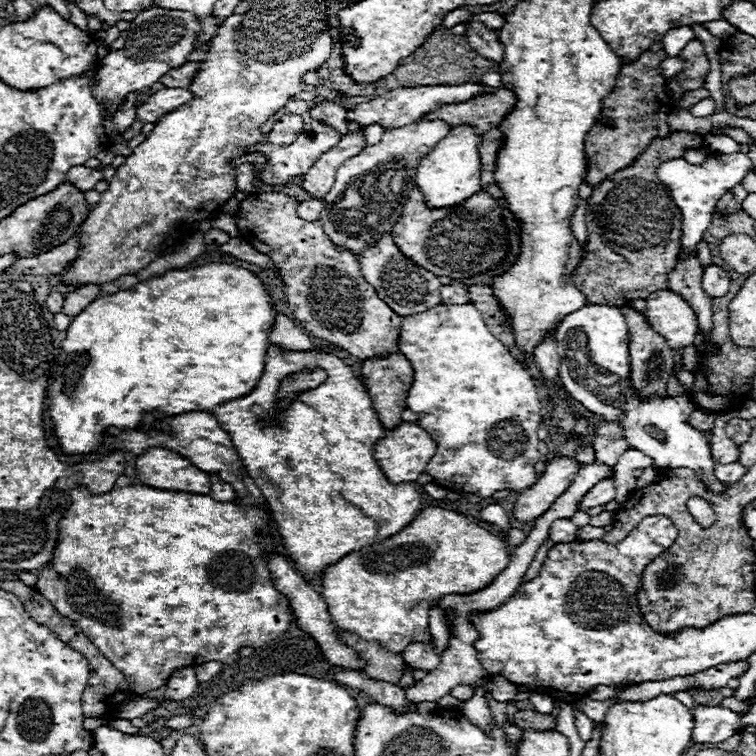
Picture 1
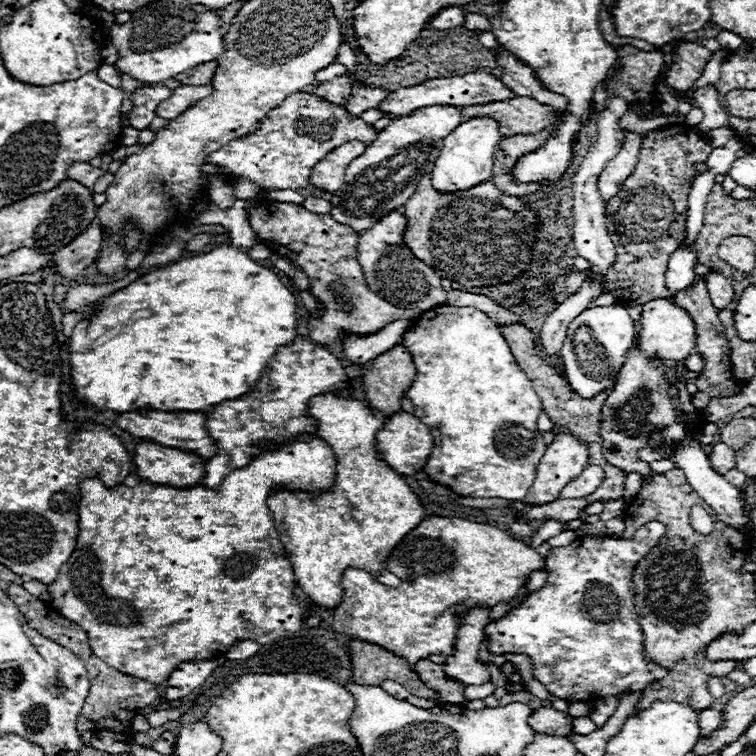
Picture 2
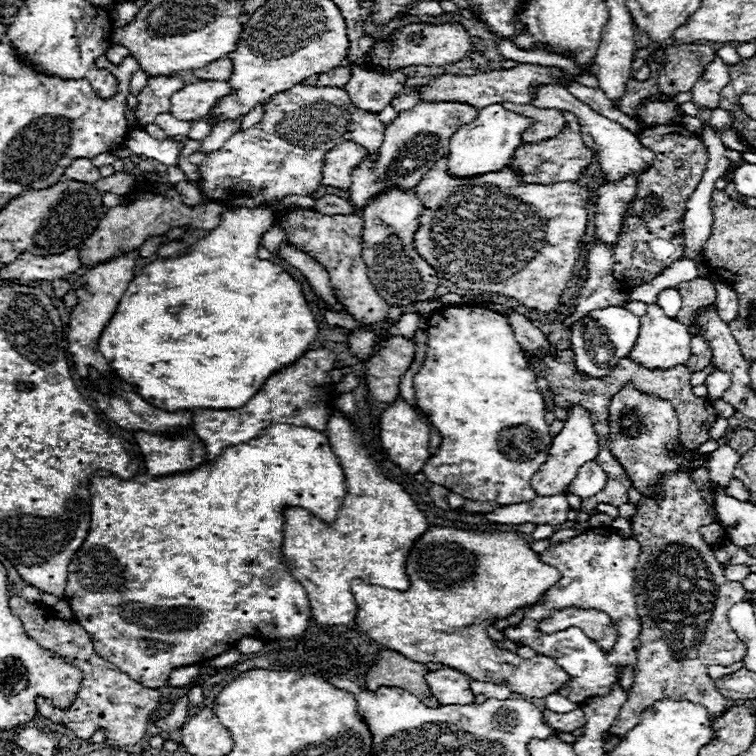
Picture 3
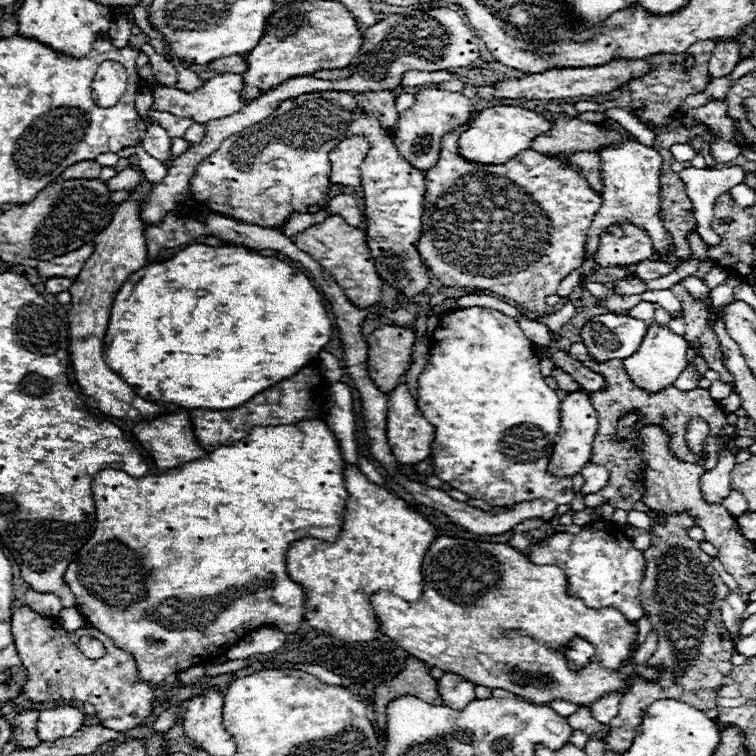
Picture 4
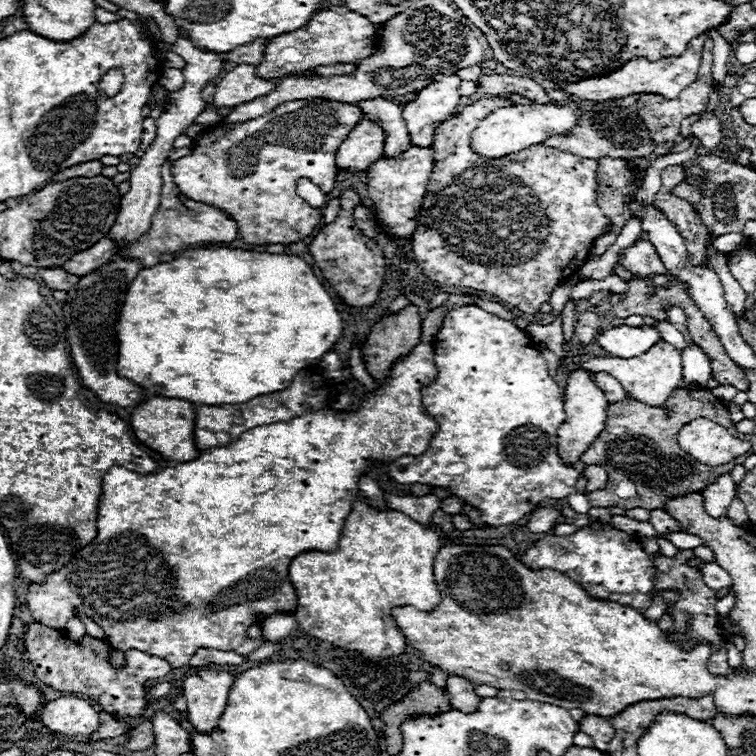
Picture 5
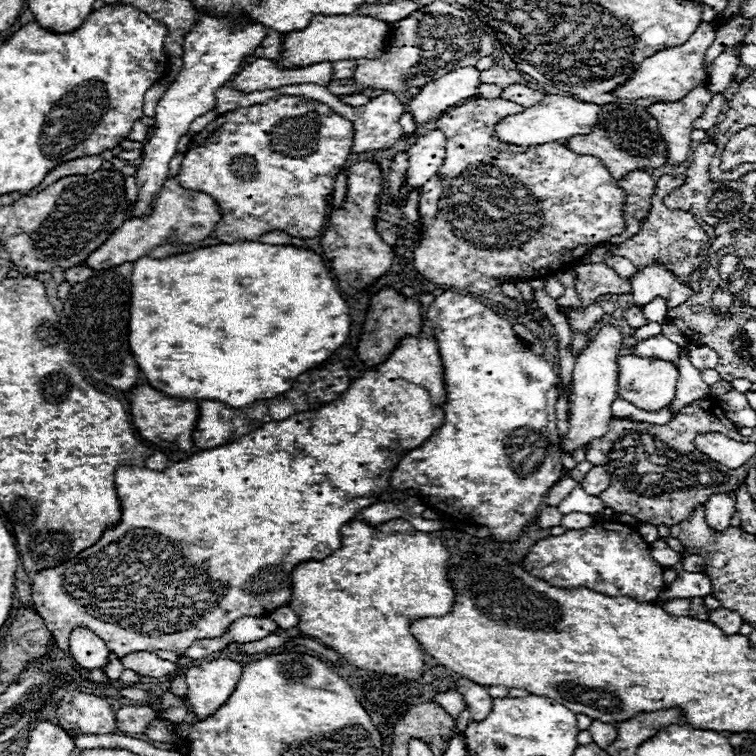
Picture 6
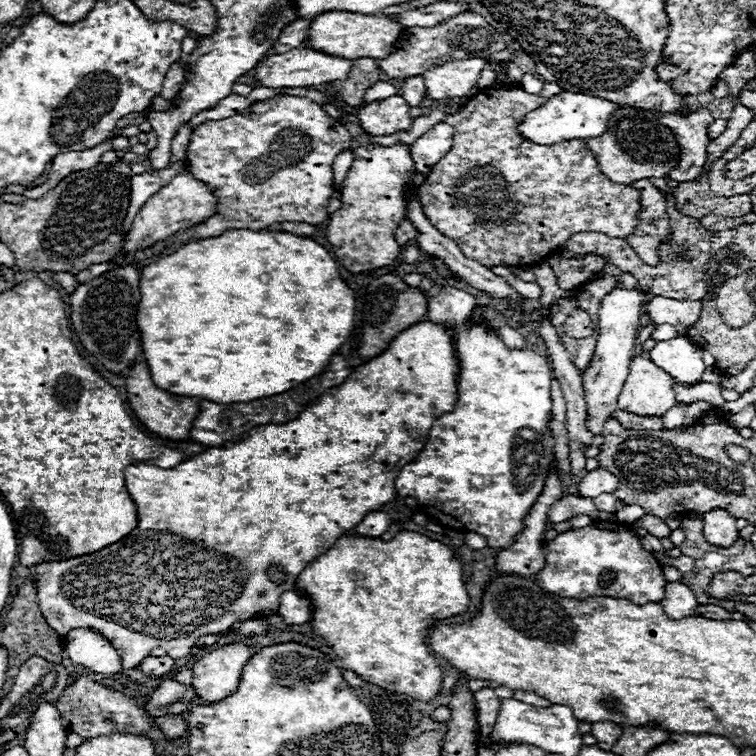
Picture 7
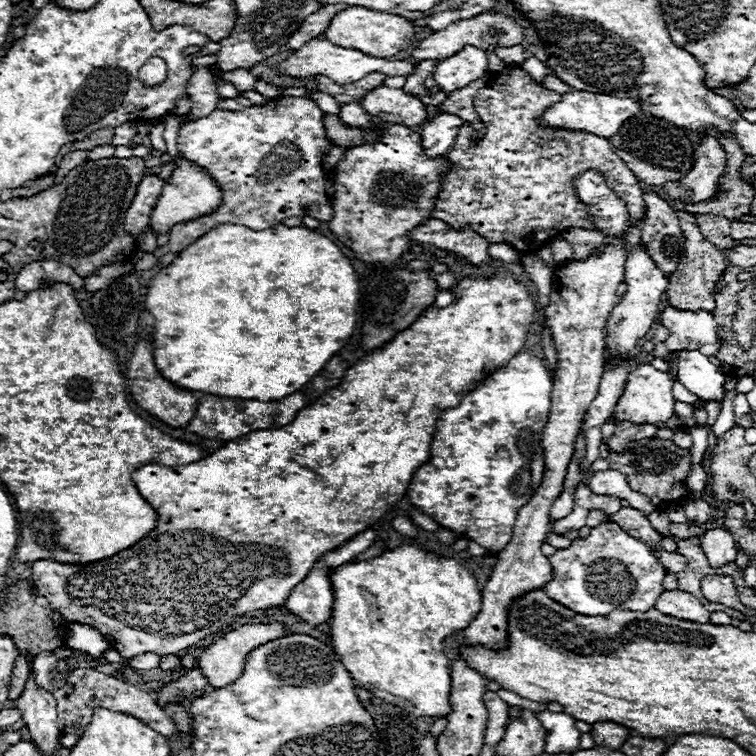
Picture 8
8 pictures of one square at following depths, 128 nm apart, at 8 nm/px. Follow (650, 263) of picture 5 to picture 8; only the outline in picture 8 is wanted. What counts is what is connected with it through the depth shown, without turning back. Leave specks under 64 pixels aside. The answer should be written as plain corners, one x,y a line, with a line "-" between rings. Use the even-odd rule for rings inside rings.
664,306
660,322
670,330
664,346
670,352
698,350
704,356
716,356
720,340
716,334
716,322
708,312
678,312
672,306

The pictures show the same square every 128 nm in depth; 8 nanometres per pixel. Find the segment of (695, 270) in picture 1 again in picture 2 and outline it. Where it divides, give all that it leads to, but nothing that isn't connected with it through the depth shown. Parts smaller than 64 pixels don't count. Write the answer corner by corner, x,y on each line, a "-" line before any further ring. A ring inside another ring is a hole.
696,276
694,282
696,282
696,286
688,286
688,288
684,288
684,292
678,292
676,304
680,308
684,308
690,314
690,318
694,320
694,324
696,324
696,350
706,360
702,376
698,378
698,390
706,392
712,398
738,396
738,394
742,394
742,386
730,374
730,342
724,336
724,326
718,318
718,310
712,306
712,300
706,292
704,280
700,276

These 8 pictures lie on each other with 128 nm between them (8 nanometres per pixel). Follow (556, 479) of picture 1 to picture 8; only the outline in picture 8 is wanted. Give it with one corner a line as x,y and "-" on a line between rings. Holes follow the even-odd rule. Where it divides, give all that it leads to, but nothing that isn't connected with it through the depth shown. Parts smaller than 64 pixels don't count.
636,244
628,252
628,258
624,264
624,282
628,284
626,294
622,296
622,302
612,310
612,316
606,324
606,332
608,332
606,352
614,356
630,356
632,350
638,346
638,342
648,334
652,324
658,320
662,296
668,288
668,276
648,256
646,246

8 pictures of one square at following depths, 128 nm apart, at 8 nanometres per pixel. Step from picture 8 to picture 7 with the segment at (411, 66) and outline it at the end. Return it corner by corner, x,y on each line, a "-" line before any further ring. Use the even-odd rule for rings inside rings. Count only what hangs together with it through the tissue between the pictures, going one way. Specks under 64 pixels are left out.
300,46
300,48
294,48
286,54
274,54
274,56
268,56
266,60
262,60
254,70
254,78
258,80
258,84
262,84
266,88
318,86
318,84
326,84
332,80
348,80
352,66
354,66
354,60
330,56
330,54
314,50
310,46

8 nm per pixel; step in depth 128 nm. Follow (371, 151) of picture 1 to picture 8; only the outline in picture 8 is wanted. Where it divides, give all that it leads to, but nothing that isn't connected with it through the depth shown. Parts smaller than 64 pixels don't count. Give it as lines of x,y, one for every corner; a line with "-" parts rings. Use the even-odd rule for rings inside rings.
464,46
434,68
434,80
444,92
454,92
488,72
488,54
482,48

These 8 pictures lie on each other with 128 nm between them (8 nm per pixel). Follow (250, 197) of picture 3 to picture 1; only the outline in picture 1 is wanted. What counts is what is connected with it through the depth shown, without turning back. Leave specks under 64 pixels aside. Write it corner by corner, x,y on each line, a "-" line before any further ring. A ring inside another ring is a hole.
290,98
288,104
286,104
284,108
280,108
280,110
272,116
272,120
268,120
268,124
262,124
262,134
268,134
268,132
272,130
274,122
278,122
284,114
298,114
298,116
302,116
302,120
304,120
302,132
296,136
296,140
294,140
290,146
254,144
254,146
250,146
250,148
246,150
246,154
254,154
254,152
256,152
256,154
266,156
268,162
266,162
266,166
260,170
260,180
262,180
264,184
272,184
272,186
278,186
278,184
284,186
284,184
288,184
294,176
304,176
304,174
312,168
312,164
320,158
320,154
328,152
328,148
332,148
334,144
338,144
340,138
342,138
342,134
340,134
338,130
334,130
334,128
330,128
330,126
326,126
326,124
322,124
322,122
318,122
318,120
312,120
308,102
296,100
296,98

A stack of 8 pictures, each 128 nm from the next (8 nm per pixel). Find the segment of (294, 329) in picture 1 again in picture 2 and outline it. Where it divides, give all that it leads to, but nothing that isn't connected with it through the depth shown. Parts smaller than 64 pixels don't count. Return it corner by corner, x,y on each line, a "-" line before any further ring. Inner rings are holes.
298,336
292,344
278,348
276,356
272,356
270,372
262,376
256,386
258,390
248,394
244,400
232,400
232,404
220,404
204,412
208,420
208,432
218,446
216,454
204,464
204,484
208,488
218,488
228,472
248,464
248,458
258,452
260,440
278,444
300,432
316,432
316,420
308,416
306,410
308,400
320,392
344,386
346,380
348,378
340,360
310,340

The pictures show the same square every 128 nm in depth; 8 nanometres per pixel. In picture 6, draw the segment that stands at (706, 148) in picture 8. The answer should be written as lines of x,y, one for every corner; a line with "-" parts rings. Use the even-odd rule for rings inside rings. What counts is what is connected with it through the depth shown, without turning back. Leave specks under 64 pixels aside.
702,84
700,88
694,88
692,94
688,94
684,100
678,102
658,102
648,108
648,112
658,120
658,128
664,136
664,142
668,144
668,162
672,166
678,166
688,160
690,148
692,148
692,122
700,118
710,102
712,94

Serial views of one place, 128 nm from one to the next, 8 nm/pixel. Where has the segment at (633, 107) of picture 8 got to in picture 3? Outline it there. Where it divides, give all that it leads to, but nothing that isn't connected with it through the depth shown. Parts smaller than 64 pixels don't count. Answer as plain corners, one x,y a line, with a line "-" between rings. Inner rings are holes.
500,104
486,106
478,112
476,120
450,138
450,148
448,148
448,170
454,176
480,176
484,172
496,172
504,168
512,158
516,148
520,148
522,142
522,132
532,126
534,120
520,116
516,112
510,112
502,108

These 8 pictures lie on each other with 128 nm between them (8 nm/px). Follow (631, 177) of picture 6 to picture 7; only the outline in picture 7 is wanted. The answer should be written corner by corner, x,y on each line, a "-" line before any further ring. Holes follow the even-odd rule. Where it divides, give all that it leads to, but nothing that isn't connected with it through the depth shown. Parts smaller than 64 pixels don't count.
638,180
632,184
642,196
642,212
640,224
636,226
635,236
629,236
626,241
650,266
660,262
660,244
672,238
670,220
666,214
666,198
650,180

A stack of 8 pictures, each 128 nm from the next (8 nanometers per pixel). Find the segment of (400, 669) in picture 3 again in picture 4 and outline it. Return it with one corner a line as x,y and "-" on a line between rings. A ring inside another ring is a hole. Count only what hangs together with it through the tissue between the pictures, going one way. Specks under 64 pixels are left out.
408,658
406,668
398,676
376,688
374,712
380,730
386,730
386,706
404,694
412,694
428,704
444,704
436,680
428,674
428,666
416,658

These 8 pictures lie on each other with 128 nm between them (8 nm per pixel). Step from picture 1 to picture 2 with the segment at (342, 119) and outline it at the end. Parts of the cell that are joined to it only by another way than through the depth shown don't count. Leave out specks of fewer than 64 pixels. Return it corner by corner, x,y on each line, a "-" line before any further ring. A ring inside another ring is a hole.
346,74
336,76
330,82
316,82
316,88
314,88
314,94
322,96
324,100
334,102
334,104
344,104
344,106
346,106
348,92
350,92
350,82

